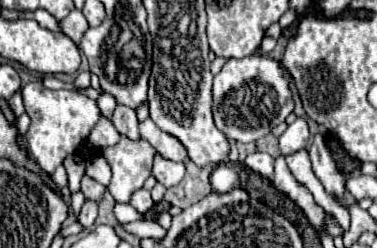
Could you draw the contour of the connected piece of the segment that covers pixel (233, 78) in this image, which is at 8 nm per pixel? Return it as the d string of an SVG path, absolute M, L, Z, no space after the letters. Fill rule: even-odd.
M246 56L240 60L228 60L224 68L214 76L214 122L230 140L256 142L270 134L274 126L286 120L294 110L288 80L282 76L280 64L268 56Z

